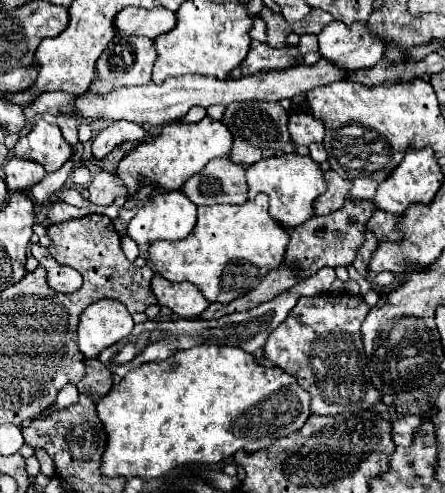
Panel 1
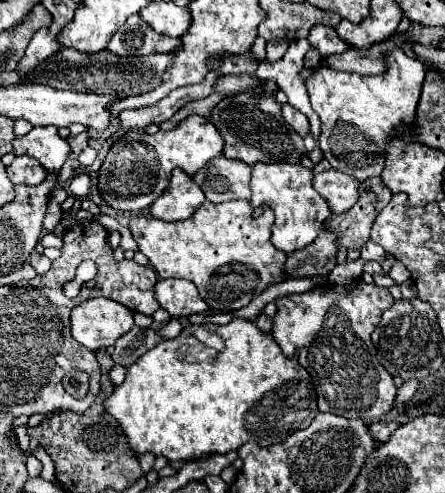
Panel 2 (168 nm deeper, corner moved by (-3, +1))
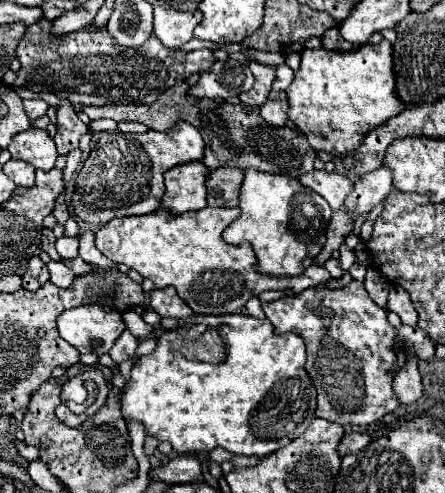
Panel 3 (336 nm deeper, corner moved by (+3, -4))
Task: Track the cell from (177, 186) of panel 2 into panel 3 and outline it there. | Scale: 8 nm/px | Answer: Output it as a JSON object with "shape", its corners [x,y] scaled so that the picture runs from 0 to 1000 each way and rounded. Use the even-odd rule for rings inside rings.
{"shape":[[[425,329],[393,337],[371,349],[371,398],[362,402],[366,426],[380,426],[389,438],[425,426],[452,426],[465,418],[465,381],[461,381],[465,341],[452,329]]]}

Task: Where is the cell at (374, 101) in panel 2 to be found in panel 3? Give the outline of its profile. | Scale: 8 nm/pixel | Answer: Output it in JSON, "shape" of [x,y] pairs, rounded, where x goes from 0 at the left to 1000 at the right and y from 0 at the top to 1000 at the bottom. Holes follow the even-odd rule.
{"shape":[[[870,81],[852,89],[820,89],[793,105],[739,105],[730,97],[681,101],[676,110],[676,138],[663,146],[663,162],[640,183],[649,199],[649,239],[667,252],[667,260],[690,276],[694,292],[708,304],[739,308],[753,333],[766,333],[780,316],[798,316],[811,284],[843,264],[847,256],[865,252],[874,239],[906,227],[901,203],[892,203],[888,154],[883,154],[883,93]]]}

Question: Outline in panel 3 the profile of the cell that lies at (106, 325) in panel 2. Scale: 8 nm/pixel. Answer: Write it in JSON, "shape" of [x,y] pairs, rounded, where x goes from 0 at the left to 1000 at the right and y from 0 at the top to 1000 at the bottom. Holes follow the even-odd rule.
{"shape":[[[191,617],[146,629],[128,645],[128,669],[142,690],[169,702],[182,718],[240,718],[258,690],[281,669],[272,637],[245,621]]]}

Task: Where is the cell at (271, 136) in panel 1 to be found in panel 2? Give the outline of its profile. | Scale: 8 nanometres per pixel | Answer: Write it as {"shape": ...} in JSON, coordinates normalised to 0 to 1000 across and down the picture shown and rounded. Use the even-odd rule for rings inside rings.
{"shape":[[[519,193],[497,201],[470,233],[470,245],[492,258],[492,270],[506,286],[501,314],[510,323],[537,323],[555,335],[578,327],[587,331],[676,331],[676,318],[690,310],[681,278],[640,249],[631,233],[631,213],[618,197],[600,193]]]}

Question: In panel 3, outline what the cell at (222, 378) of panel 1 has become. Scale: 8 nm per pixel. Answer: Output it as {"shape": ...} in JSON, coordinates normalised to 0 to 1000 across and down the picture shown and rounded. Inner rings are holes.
{"shape":[[[524,637],[519,657],[501,657],[497,641],[447,641],[447,645],[425,645],[420,653],[407,653],[393,669],[375,669],[357,682],[353,706],[330,718],[308,726],[294,751],[294,767],[285,771],[281,787],[267,799],[267,819],[272,819],[272,840],[276,848],[317,856],[326,864],[326,880],[353,888],[357,897],[380,897],[398,921],[438,921],[438,917],[470,917],[479,909],[501,909],[519,921],[546,921],[546,925],[600,925],[640,901],[649,901],[658,888],[676,884],[685,868],[699,860],[708,848],[708,828],[712,828],[712,795],[699,775],[699,767],[685,755],[685,694],[676,682],[645,673],[613,682],[613,661],[604,649],[578,649],[555,637]]]}

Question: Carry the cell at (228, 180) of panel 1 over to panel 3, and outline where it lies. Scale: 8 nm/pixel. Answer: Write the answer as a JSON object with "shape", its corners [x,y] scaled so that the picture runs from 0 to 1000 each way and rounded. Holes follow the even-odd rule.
{"shape":[[[488,341],[465,353],[465,414],[470,418],[537,418],[537,385],[546,373],[546,345]]]}

